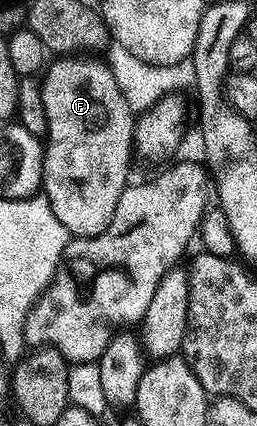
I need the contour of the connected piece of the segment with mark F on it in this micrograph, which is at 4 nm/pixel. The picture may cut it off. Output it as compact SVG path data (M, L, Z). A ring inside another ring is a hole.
M75 58L56 59L56 64L54 61L46 69L41 80L43 101L47 107L48 131L43 150L41 192L46 196L53 214L57 214L61 226L65 226L68 234L75 238L86 238L101 234L107 229L109 222L113 222L117 198L121 198L121 194L127 189L127 171L131 168L131 156L133 160L136 117L117 88L106 63L98 64L95 60L89 60L93 58L73 59Z

